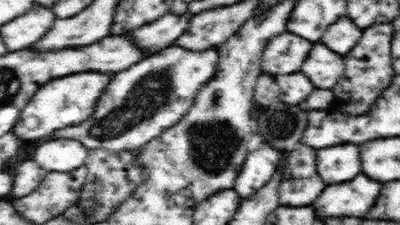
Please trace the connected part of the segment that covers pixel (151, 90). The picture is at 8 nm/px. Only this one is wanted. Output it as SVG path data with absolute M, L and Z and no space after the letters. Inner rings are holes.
M171 45L143 60L133 64L128 70L115 73L103 97L96 103L96 110L87 120L77 126L63 128L53 135L47 136L49 140L69 139L79 141L87 150L108 149L118 153L122 150L139 150L143 144L161 135L167 128L177 124L187 114L196 98L197 90L207 83L215 74L217 69L217 49L205 49L197 51L184 49L177 45Z

